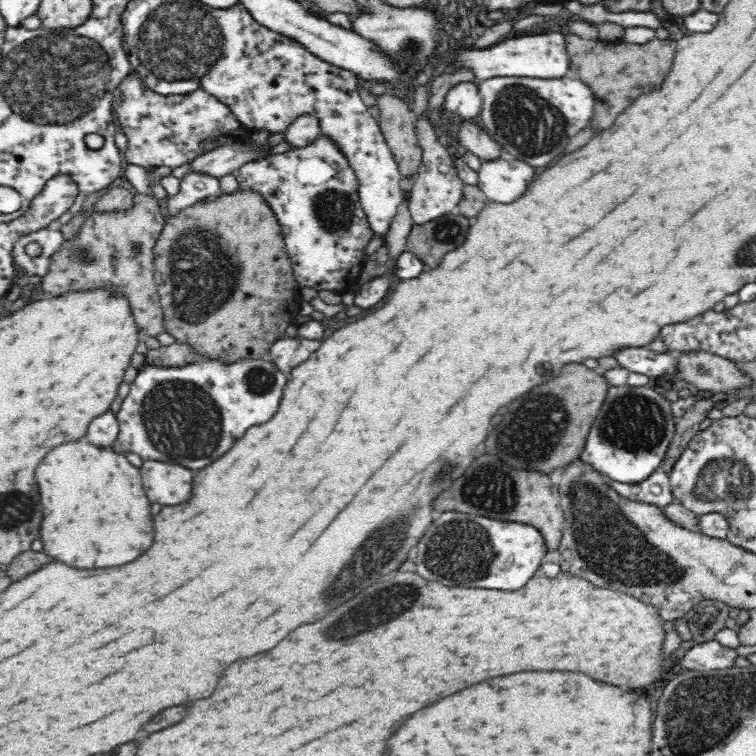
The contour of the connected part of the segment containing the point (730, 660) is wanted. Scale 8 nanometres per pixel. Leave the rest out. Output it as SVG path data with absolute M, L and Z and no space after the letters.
M717 638L704 643L696 643L677 663L683 670L715 672L734 667L736 649L722 646Z

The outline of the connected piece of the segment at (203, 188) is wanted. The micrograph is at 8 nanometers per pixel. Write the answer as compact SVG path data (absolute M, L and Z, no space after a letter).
M189 170L180 179L180 190L175 195L169 195L168 215L175 215L184 207L218 195L221 192L218 179L206 173Z

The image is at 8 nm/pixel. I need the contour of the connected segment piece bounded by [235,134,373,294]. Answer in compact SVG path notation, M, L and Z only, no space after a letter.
M321 134L308 146L294 147L281 154L271 154L268 158L248 162L235 174L240 190L260 193L274 211L285 240L286 254L292 261L294 279L300 288L308 286L318 292L332 290L338 294L352 288L367 261L365 248L372 240L373 232L359 203L359 180L356 173L350 167L346 155L330 137Z

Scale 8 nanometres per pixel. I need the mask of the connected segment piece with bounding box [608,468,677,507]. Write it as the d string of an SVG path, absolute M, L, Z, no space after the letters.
M660 468L649 474L646 480L637 483L623 483L608 479L610 486L618 491L622 497L630 500L646 503L654 503L656 506L668 506L677 502L672 495L669 474Z

